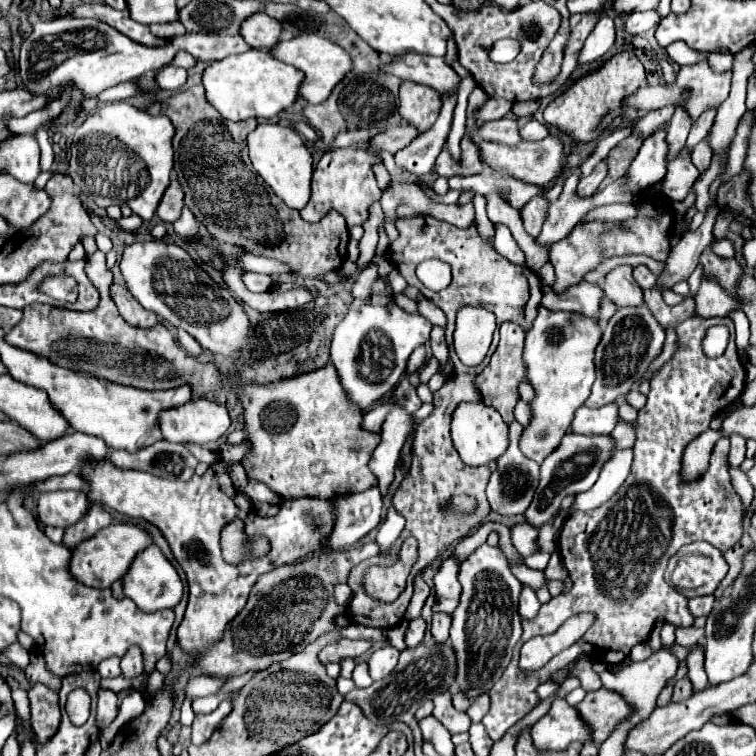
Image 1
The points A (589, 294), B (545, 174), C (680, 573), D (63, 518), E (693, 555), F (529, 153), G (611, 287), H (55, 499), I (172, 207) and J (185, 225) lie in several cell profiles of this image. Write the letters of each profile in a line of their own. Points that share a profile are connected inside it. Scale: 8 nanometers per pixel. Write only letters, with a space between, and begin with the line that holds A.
A
B F
C E
D H
G
I
J

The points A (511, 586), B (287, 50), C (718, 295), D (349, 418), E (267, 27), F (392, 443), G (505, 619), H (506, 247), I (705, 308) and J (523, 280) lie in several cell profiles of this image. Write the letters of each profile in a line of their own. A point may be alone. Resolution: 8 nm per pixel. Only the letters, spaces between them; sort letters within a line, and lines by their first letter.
A G
B
C I
D
E
F
H
J

